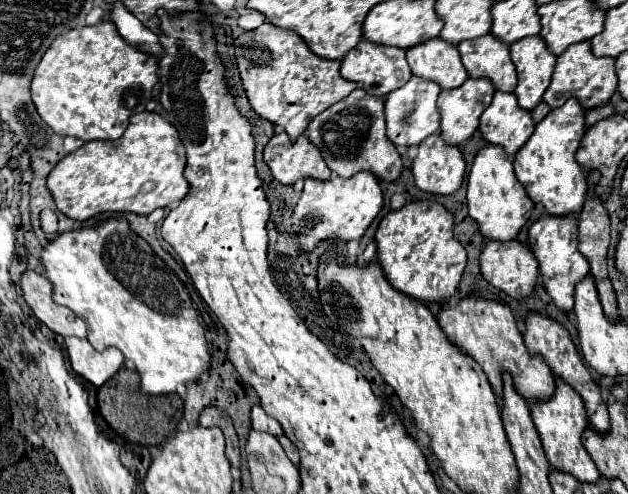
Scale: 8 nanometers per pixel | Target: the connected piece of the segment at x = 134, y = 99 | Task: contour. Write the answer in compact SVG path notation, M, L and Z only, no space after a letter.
M113 22L73 28L59 34L31 82L31 100L43 122L59 136L89 140L117 140L133 112L145 110L157 84L157 58L129 46Z

